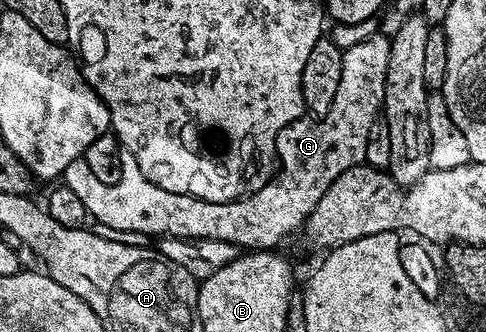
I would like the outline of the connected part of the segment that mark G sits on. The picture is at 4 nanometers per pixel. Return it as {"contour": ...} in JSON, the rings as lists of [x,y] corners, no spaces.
{"contour":[[[376,32],[369,35],[365,41],[358,42],[356,46],[348,46],[343,50],[343,63],[341,64],[341,84],[337,87],[337,97],[333,100],[333,108],[329,108],[327,114],[322,115],[318,120],[311,120],[315,122],[298,122],[299,120],[292,120],[288,127],[281,128],[281,132],[275,137],[275,145],[279,147],[280,160],[277,166],[277,173],[271,179],[269,184],[264,184],[262,188],[256,190],[246,196],[240,196],[233,202],[206,202],[200,198],[195,198],[191,201],[191,216],[181,216],[177,214],[177,210],[167,210],[169,206],[165,206],[165,210],[159,212],[159,208],[163,206],[157,206],[157,198],[155,202],[151,202],[147,198],[147,202],[139,202],[139,200],[131,200],[127,198],[129,192],[125,194],[125,190],[121,190],[119,194],[111,194],[111,190],[105,184],[101,184],[101,180],[97,180],[97,176],[93,176],[93,172],[89,172],[89,164],[85,164],[83,161],[74,162],[69,164],[69,168],[65,168],[65,172],[61,175],[62,185],[68,186],[74,194],[81,200],[81,204],[85,204],[88,215],[96,223],[101,225],[108,225],[111,228],[128,230],[129,232],[143,232],[152,236],[162,236],[165,238],[208,238],[209,240],[225,240],[229,244],[233,244],[237,248],[275,248],[278,247],[278,242],[282,238],[287,238],[295,229],[302,227],[306,223],[307,217],[313,212],[313,208],[317,208],[317,200],[321,200],[321,196],[325,196],[325,192],[329,188],[329,184],[333,184],[333,180],[337,180],[337,176],[341,176],[341,172],[345,172],[349,168],[360,165],[364,161],[366,156],[366,145],[369,144],[370,138],[373,133],[373,127],[376,125],[377,120],[381,114],[381,107],[383,105],[383,93],[385,92],[386,69],[389,65],[389,52],[390,52],[391,39],[388,35],[382,32]]]}

